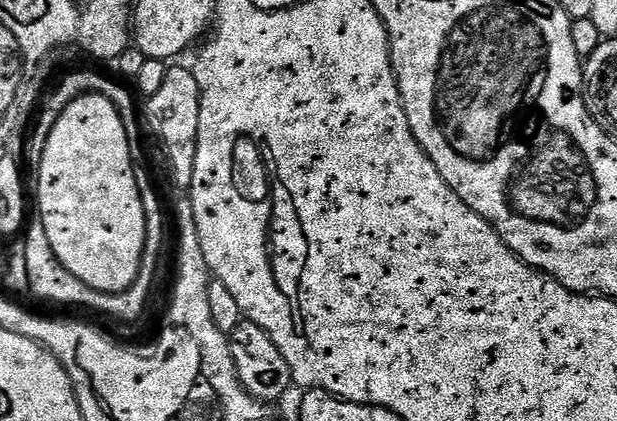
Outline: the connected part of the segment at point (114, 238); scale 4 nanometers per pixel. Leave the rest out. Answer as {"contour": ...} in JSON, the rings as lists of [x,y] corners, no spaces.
{"contour":[[[84,94],[76,101],[70,102],[66,111],[56,120],[46,141],[42,157],[37,159],[36,166],[38,166],[39,210],[37,213],[44,224],[44,232],[48,232],[48,244],[52,244],[52,252],[56,252],[60,264],[64,264],[64,268],[68,268],[68,272],[72,276],[76,276],[76,280],[80,280],[98,294],[123,294],[137,280],[138,270],[142,266],[142,253],[146,243],[146,217],[144,216],[144,204],[140,200],[140,188],[136,188],[134,165],[128,148],[128,132],[124,128],[124,120],[120,120],[120,112],[116,112],[112,100],[99,94]]]}

